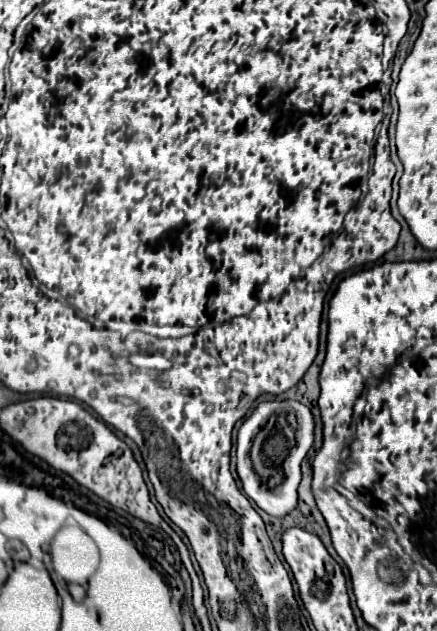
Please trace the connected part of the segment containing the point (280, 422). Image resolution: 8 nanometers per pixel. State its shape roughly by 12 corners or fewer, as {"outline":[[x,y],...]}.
{"outline":[[258,404],[238,430],[242,490],[270,516],[298,502],[311,411]]}

